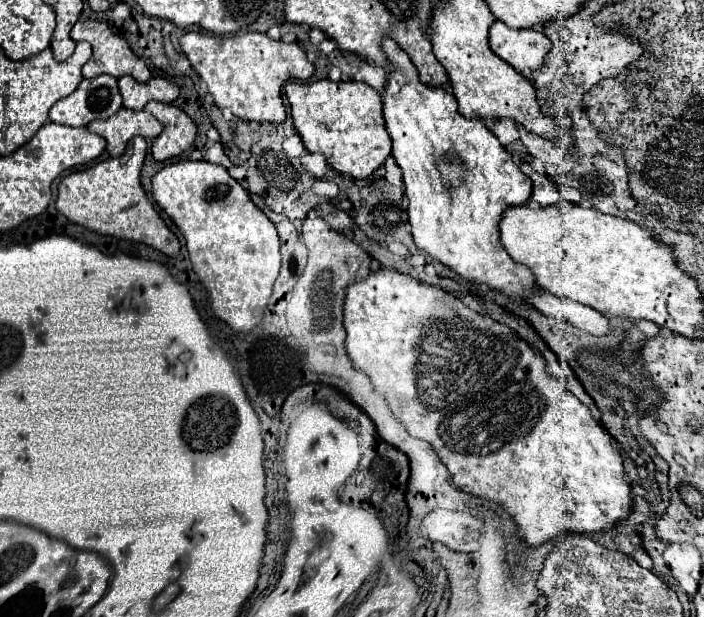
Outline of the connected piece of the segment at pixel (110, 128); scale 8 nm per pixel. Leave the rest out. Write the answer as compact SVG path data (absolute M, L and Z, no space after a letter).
M121 107L109 119L91 121L87 129L107 141L107 151L111 157L119 157L133 137L141 135L145 139L155 139L163 131L163 125L145 109L133 111Z

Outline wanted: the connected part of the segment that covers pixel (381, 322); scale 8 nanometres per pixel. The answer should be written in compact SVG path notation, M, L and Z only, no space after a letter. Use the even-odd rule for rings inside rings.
M379 269L371 273L367 279L349 285L343 307L345 307L343 323L347 331L345 349L353 361L353 367L359 371L365 371L371 377L375 391L385 395L387 403L391 405L391 411L407 427L407 431L413 437L423 439L433 447L439 459L447 465L451 483L465 493L499 503L513 517L521 541L525 541L529 547L539 547L565 531L569 533L611 531L617 527L617 523L629 519L633 511L633 493L631 493L631 487L623 479L621 455L611 447L607 433L603 433L603 429L593 421L589 409L559 379L555 379L553 375L545 371L545 359L541 357L541 353L535 347L531 347L527 341L523 341L515 331L511 331L509 327L489 317L483 317L471 311L461 299L445 293L443 289L423 285L415 281L413 277L391 271L391 269Z

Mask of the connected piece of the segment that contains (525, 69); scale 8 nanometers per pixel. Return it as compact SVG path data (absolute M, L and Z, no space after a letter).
M495 21L491 25L489 45L495 55L525 77L545 65L545 57L551 49L551 41L541 31L511 29L503 21Z

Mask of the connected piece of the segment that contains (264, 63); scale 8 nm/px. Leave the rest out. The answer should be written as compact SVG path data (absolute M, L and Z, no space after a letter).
M185 33L181 49L193 69L207 83L209 93L219 109L231 109L235 117L257 123L283 123L287 113L281 89L287 81L307 81L315 73L315 65L297 43L283 43L265 33L241 33L233 37L217 37L205 33Z

